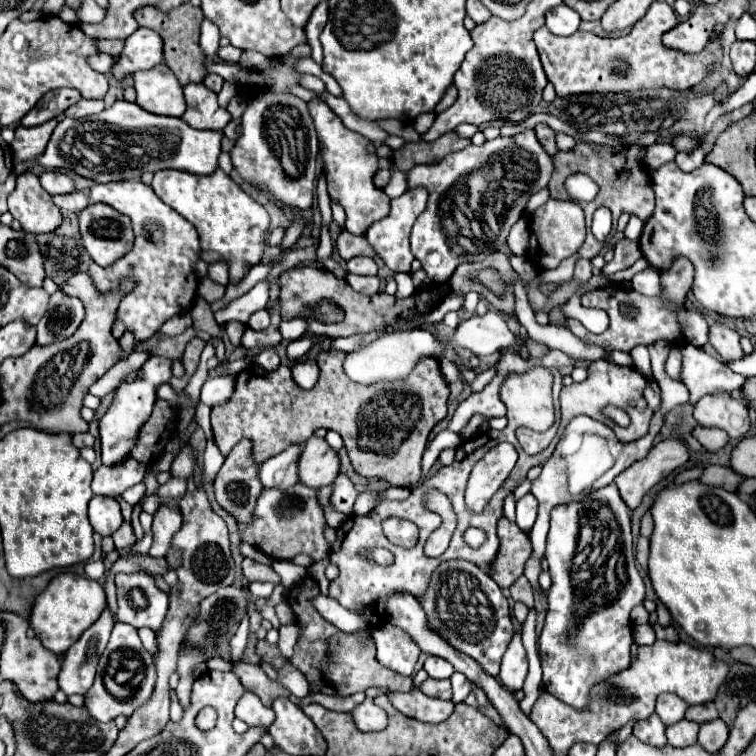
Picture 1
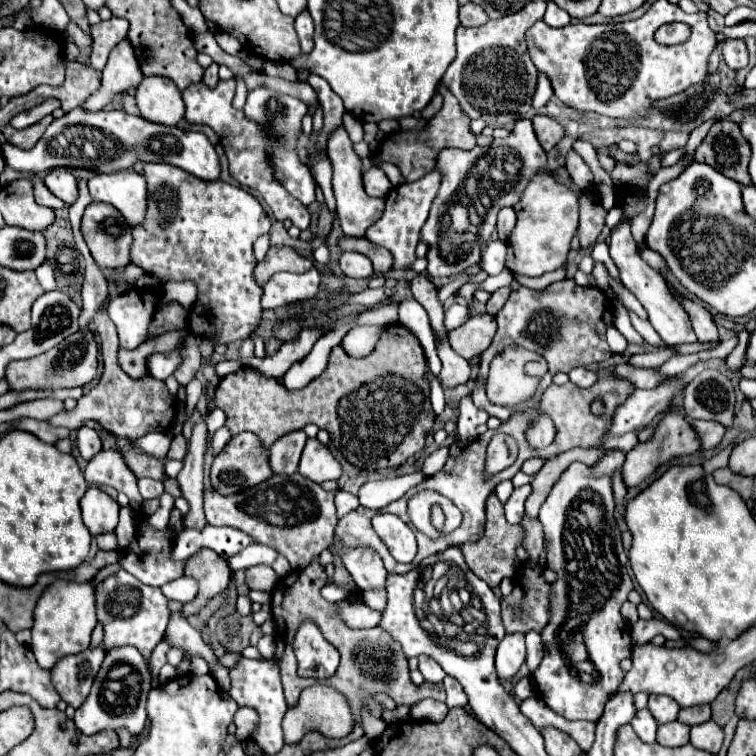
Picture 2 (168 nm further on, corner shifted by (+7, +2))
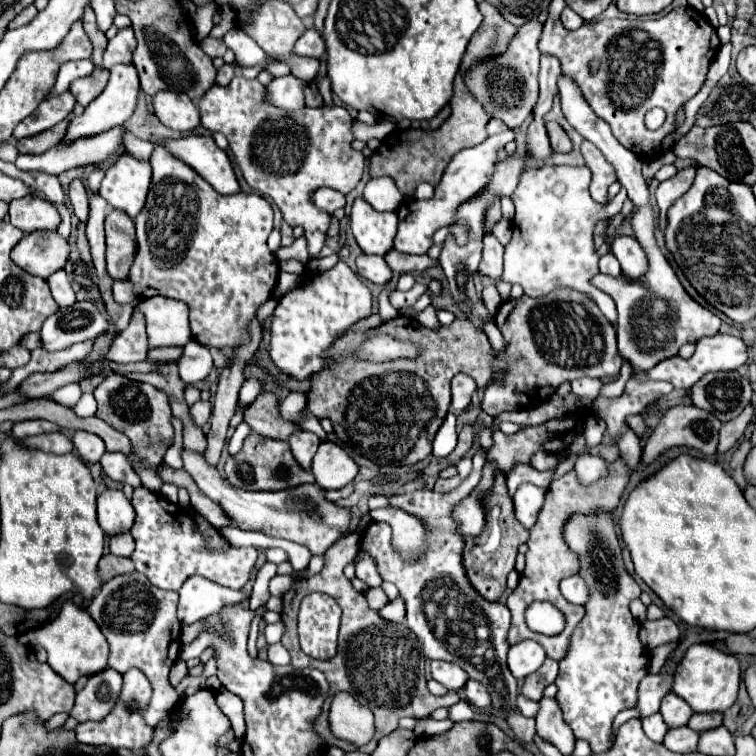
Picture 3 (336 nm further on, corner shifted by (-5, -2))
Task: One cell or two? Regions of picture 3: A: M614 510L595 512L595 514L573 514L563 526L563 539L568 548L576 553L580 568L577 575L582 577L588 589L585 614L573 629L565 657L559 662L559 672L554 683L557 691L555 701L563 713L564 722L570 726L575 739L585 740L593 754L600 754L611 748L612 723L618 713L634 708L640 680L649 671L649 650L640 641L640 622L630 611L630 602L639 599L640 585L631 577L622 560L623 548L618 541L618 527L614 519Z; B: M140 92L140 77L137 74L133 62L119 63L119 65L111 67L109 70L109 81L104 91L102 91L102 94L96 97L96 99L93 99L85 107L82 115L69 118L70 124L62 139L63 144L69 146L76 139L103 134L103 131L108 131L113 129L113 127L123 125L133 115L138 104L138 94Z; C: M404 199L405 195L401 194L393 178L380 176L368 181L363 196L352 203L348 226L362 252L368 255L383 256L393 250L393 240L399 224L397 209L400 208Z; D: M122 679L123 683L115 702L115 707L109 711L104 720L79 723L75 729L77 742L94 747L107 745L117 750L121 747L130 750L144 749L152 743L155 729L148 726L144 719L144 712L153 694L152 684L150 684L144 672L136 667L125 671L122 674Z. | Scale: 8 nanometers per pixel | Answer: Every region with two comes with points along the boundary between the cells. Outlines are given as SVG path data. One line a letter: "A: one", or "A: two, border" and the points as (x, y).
A: one
B: one
C: two, border (363, 196), (377, 211), (396, 212)
D: one

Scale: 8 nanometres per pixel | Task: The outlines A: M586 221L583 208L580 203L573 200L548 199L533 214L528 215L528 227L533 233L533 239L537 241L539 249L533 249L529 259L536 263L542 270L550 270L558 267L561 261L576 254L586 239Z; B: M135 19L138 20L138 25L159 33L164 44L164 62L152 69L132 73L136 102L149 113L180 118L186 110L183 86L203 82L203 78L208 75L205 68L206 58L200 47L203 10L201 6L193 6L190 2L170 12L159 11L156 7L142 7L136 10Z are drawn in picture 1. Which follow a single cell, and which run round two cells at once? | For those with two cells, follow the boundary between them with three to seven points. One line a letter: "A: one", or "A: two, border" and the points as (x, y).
A: one
B: two, border (164, 61), (173, 74), (182, 86)

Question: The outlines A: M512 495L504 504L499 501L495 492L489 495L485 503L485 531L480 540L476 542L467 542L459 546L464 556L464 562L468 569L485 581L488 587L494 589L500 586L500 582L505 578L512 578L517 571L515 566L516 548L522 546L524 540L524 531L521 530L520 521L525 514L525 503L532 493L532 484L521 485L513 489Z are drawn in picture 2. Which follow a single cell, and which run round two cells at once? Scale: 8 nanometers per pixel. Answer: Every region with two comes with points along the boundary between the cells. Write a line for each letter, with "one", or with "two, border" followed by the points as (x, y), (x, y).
A: two, border (503, 504), (505, 520), (511, 524), (518, 524)

